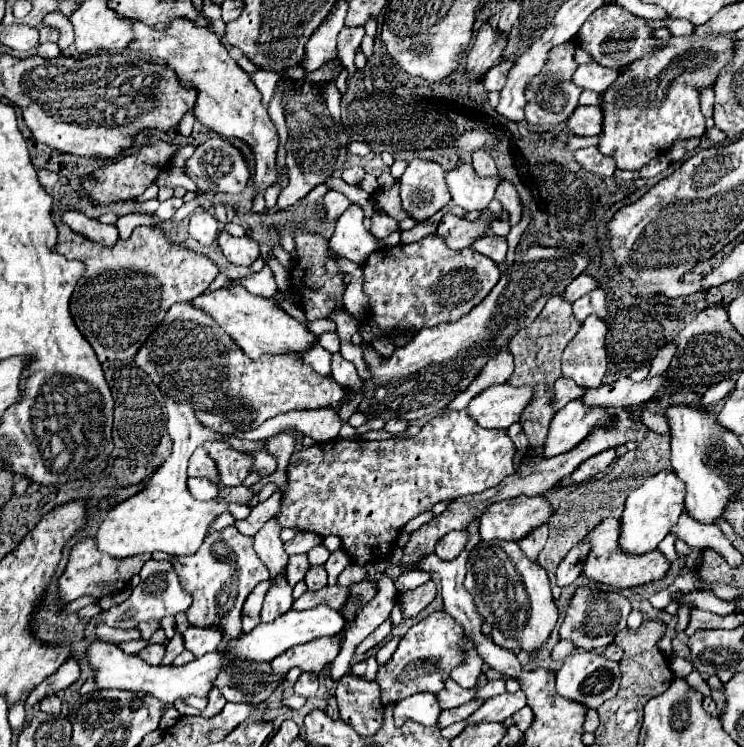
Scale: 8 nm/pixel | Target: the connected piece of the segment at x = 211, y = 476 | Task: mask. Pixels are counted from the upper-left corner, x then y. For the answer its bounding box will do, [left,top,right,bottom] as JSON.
[188,447,220,485]

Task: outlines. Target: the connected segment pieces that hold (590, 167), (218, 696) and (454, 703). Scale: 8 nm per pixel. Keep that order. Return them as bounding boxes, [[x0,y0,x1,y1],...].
[[574,147,616,177],[200,689,226,717],[440,673,488,709]]

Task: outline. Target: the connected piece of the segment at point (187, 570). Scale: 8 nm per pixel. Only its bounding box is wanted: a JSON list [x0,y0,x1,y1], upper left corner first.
[172,525,270,639]

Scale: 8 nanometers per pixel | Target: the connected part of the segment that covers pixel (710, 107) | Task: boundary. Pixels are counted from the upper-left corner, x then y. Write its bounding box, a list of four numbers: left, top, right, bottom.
[700,89,714,118]

